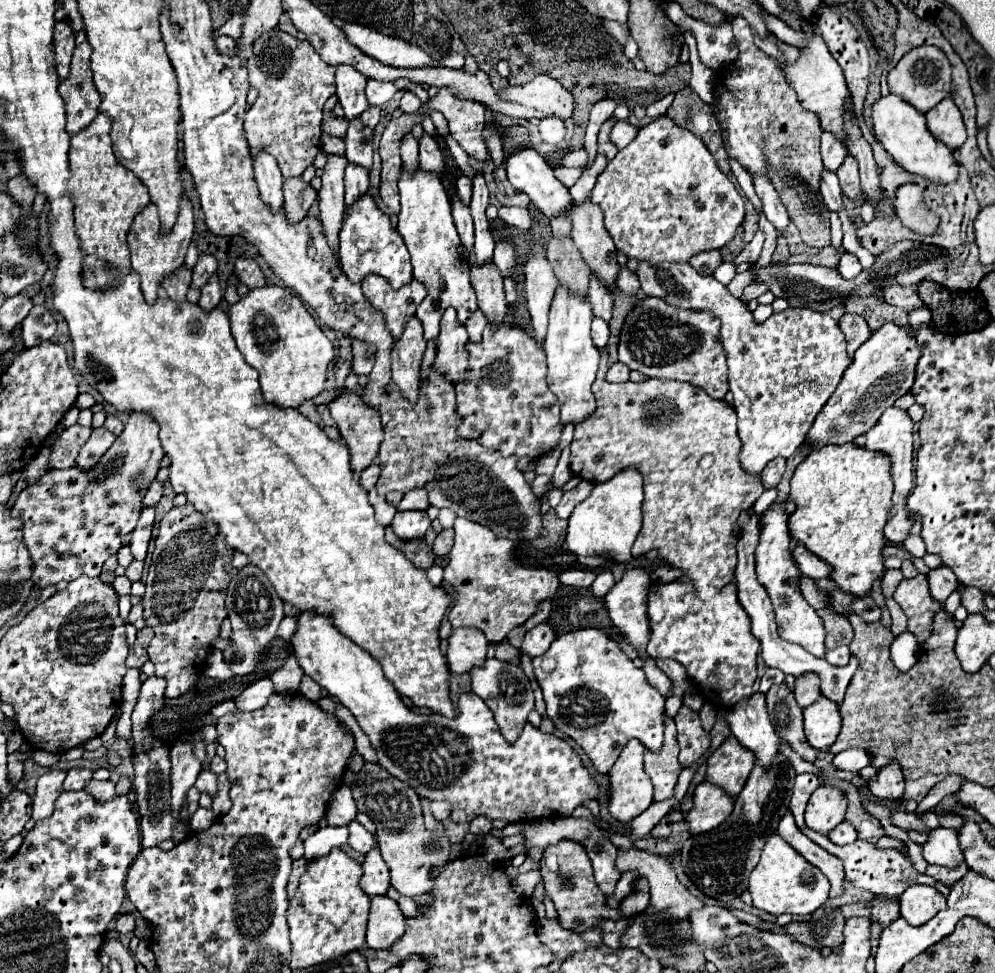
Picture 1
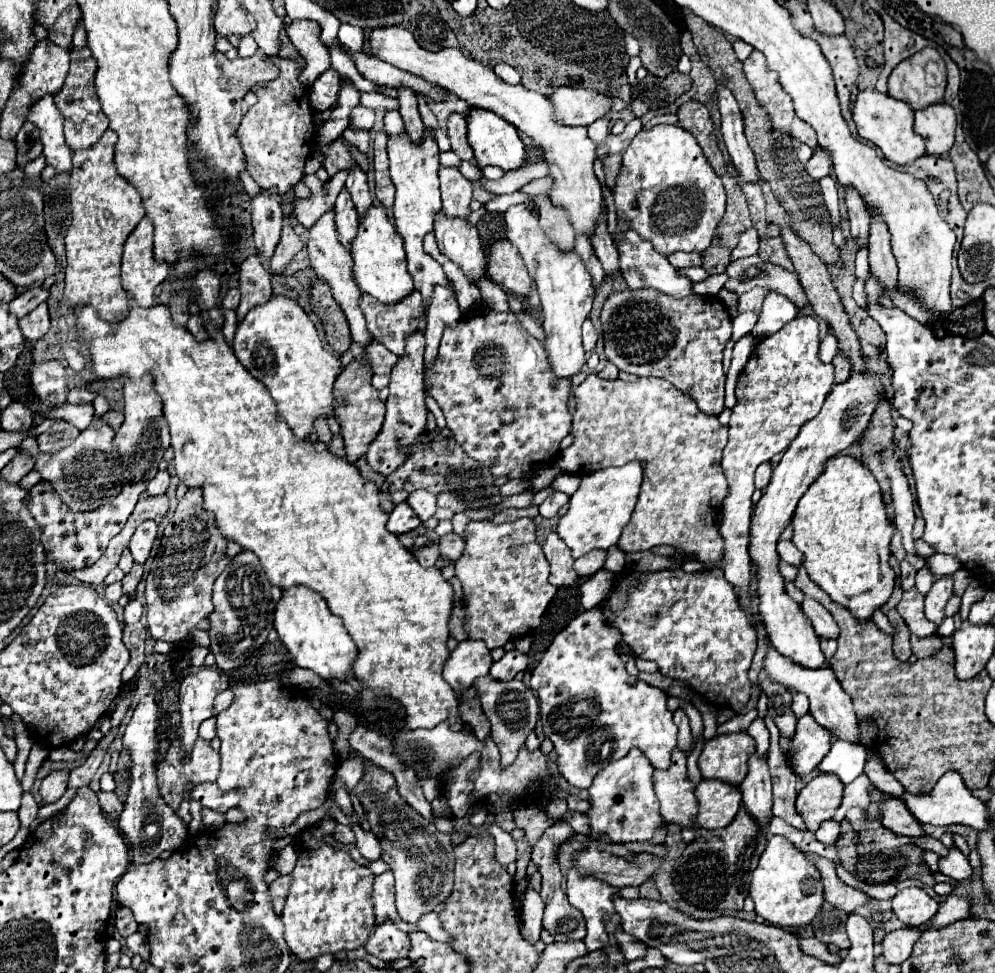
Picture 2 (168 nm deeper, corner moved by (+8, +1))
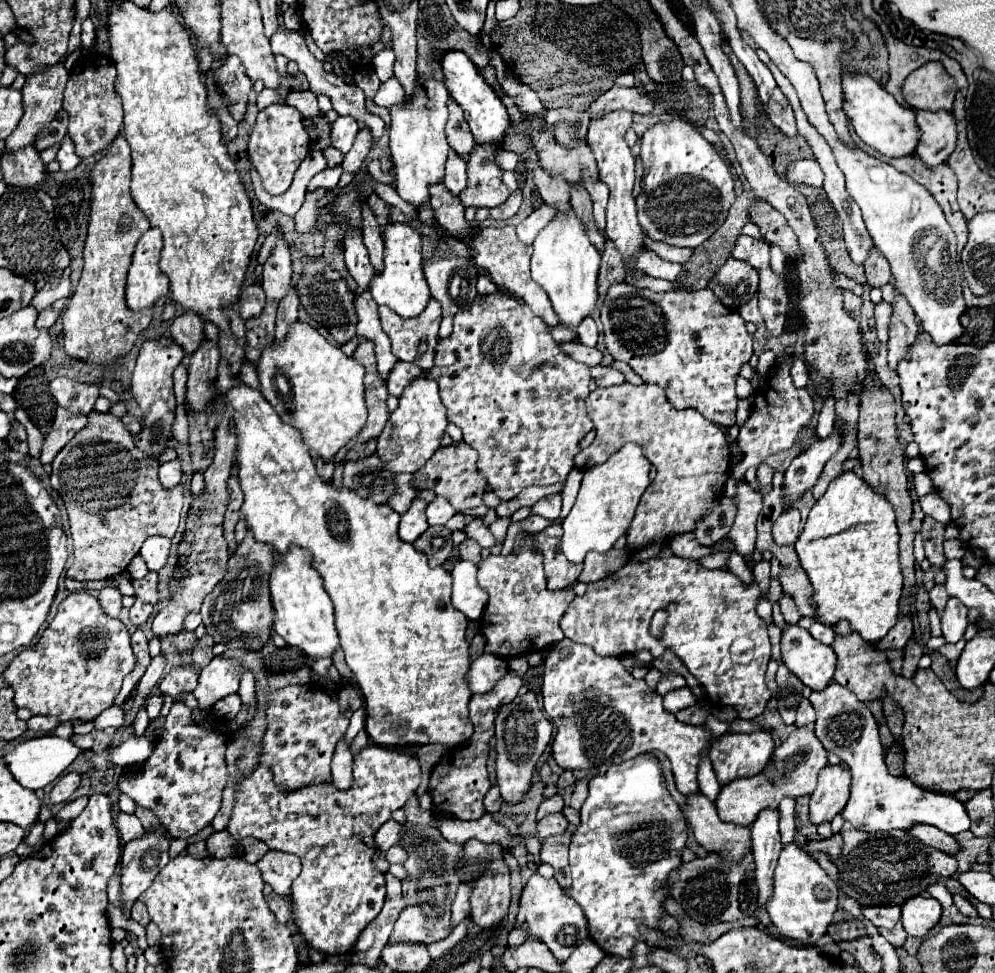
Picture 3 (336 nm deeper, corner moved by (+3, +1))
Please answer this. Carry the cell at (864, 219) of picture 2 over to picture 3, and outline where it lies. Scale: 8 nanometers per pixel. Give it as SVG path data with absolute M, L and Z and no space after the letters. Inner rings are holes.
M873 246L867 254L867 260L865 260L865 276L867 276L867 282L873 286L873 288L881 288L883 284L887 284L891 280L891 268L889 268L889 262L885 260L885 256L881 256L881 252L877 252L877 248Z

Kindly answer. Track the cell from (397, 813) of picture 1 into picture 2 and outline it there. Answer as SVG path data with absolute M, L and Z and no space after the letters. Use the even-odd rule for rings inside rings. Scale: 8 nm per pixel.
M390 790L386 796L378 796L378 800L368 806L368 822L382 844L382 860L390 866L396 878L398 916L404 922L416 924L420 916L432 912L436 904L444 902L452 894L456 856L450 836L438 832L430 820L422 818L412 806L408 806L400 798L398 790Z

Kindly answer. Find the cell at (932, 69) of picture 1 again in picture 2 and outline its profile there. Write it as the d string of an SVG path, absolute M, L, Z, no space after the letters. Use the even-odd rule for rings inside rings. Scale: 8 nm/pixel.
M924 48L914 56L910 56L908 60L900 62L888 78L888 94L896 100L910 104L912 110L922 110L930 104L940 102L944 98L944 90L946 90L946 68L942 56L934 48Z

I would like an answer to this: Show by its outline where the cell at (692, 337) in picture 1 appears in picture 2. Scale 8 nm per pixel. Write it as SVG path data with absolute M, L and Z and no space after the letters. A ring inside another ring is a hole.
M620 290L612 292L600 312L604 332L604 354L618 370L636 376L658 376L688 394L704 414L718 416L724 410L724 372L722 352L732 336L732 320L726 306L716 296L690 294L686 298L672 298L658 290Z

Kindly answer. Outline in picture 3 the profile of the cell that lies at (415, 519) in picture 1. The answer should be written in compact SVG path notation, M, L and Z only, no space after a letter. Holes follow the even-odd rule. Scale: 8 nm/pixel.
M413 500L411 508L401 516L399 538L403 542L415 542L429 528L427 516L425 516L425 508L427 508L427 502Z

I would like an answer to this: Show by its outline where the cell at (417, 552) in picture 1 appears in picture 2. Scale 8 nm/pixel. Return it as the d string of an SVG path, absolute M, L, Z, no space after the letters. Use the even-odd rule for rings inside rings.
M418 526L416 530L406 532L404 536L398 536L398 540L400 544L404 544L404 548L408 548L416 556L416 560L424 568L436 564L440 556L440 550L438 550L440 536L434 530L428 530L426 526Z

